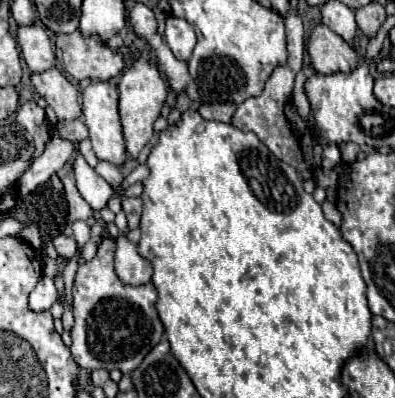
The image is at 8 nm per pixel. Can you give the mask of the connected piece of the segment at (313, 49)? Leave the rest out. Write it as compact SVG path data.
M316 24L310 30L306 52L314 70L322 74L332 74L338 70L348 72L348 68L356 68L356 64L360 64L358 52L324 24Z

